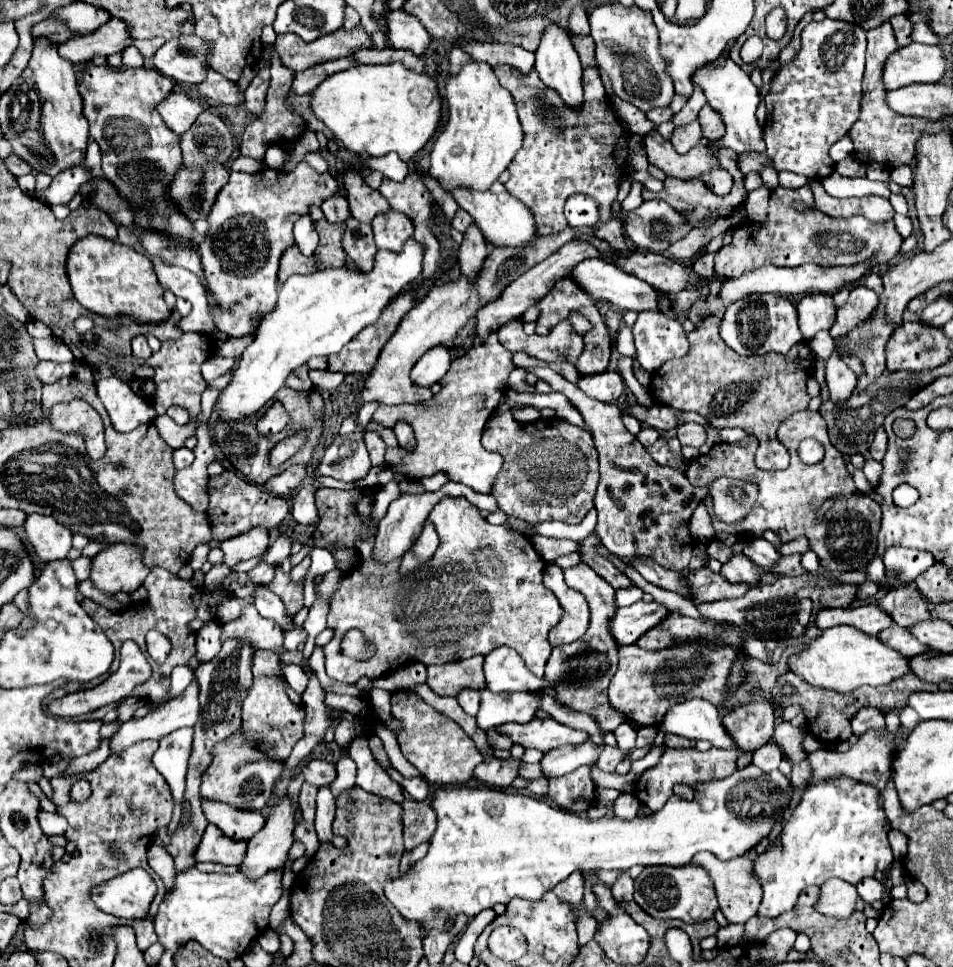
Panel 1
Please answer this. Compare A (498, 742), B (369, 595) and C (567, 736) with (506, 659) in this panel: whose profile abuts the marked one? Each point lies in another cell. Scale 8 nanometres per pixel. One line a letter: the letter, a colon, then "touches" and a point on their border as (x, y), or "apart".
A: apart
B: touches (519, 655)
C: apart

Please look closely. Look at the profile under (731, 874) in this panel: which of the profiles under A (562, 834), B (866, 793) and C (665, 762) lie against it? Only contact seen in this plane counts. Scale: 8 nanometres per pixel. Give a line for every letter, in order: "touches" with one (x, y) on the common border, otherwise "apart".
A: touches (716, 856)
B: touches (759, 885)
C: apart

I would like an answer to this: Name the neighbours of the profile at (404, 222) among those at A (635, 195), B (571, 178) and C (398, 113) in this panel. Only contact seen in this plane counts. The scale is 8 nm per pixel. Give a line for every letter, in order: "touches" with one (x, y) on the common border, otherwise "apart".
A: apart
B: apart
C: apart

